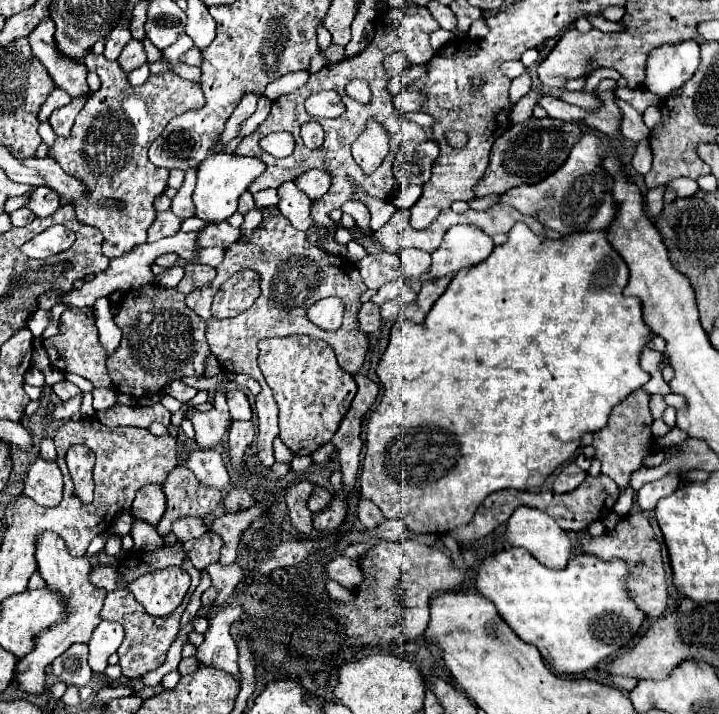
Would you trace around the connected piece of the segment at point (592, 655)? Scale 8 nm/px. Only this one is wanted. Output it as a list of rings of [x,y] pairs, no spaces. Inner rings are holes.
[[[510,548],[480,564],[476,586],[496,604],[510,628],[524,642],[534,644],[558,674],[582,674],[620,648],[628,648],[646,620],[628,594],[628,578],[630,570],[622,558],[604,562],[594,554],[580,554],[564,570],[550,570],[524,548]]]

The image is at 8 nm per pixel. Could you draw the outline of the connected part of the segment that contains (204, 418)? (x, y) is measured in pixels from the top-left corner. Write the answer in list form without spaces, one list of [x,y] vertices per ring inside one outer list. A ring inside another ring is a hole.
[[[218,388],[214,396],[214,408],[210,412],[198,412],[190,410],[186,416],[192,420],[194,430],[196,430],[196,442],[202,450],[212,450],[216,448],[224,436],[228,434],[230,426],[230,414],[228,414],[228,404],[226,404],[226,390]]]

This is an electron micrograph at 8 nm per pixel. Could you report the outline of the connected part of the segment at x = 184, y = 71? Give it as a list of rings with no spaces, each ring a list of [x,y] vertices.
[[[180,64],[176,68],[172,68],[178,76],[186,78],[186,80],[192,80],[192,82],[198,82],[200,76],[202,76],[202,70],[198,66],[188,66],[188,64]]]

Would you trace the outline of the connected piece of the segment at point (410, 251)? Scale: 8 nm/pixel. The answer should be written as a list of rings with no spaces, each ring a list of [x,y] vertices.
[[[400,248],[398,250],[400,260],[402,260],[402,272],[404,278],[420,278],[426,274],[430,266],[430,254],[418,248]]]

